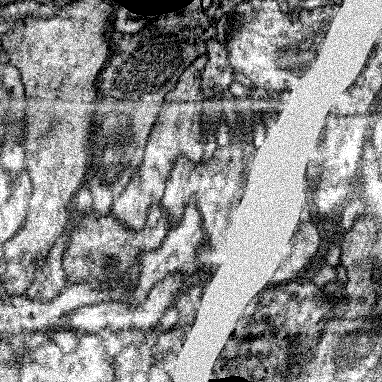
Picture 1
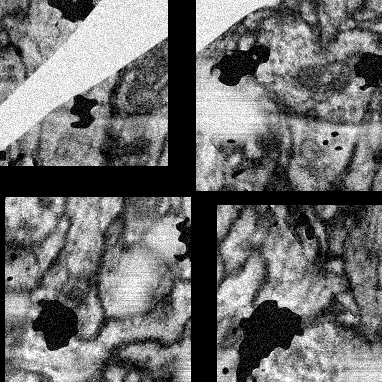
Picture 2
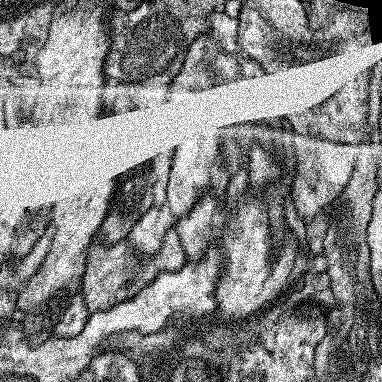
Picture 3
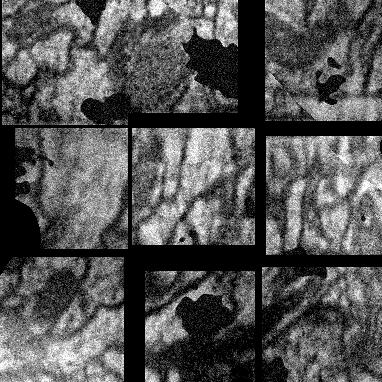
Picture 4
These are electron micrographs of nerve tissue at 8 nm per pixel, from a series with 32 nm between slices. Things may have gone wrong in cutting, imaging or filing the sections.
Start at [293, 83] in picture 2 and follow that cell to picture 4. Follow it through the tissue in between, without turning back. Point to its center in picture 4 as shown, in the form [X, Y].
[275, 36]

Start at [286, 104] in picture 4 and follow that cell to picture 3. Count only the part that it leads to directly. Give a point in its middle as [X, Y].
[251, 71]

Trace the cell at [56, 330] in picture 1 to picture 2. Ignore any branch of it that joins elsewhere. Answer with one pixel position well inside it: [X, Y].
[114, 375]

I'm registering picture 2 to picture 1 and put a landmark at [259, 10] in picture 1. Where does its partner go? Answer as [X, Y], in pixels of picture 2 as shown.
[290, 29]

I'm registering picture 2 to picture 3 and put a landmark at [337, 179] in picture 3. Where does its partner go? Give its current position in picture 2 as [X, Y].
[335, 160]

